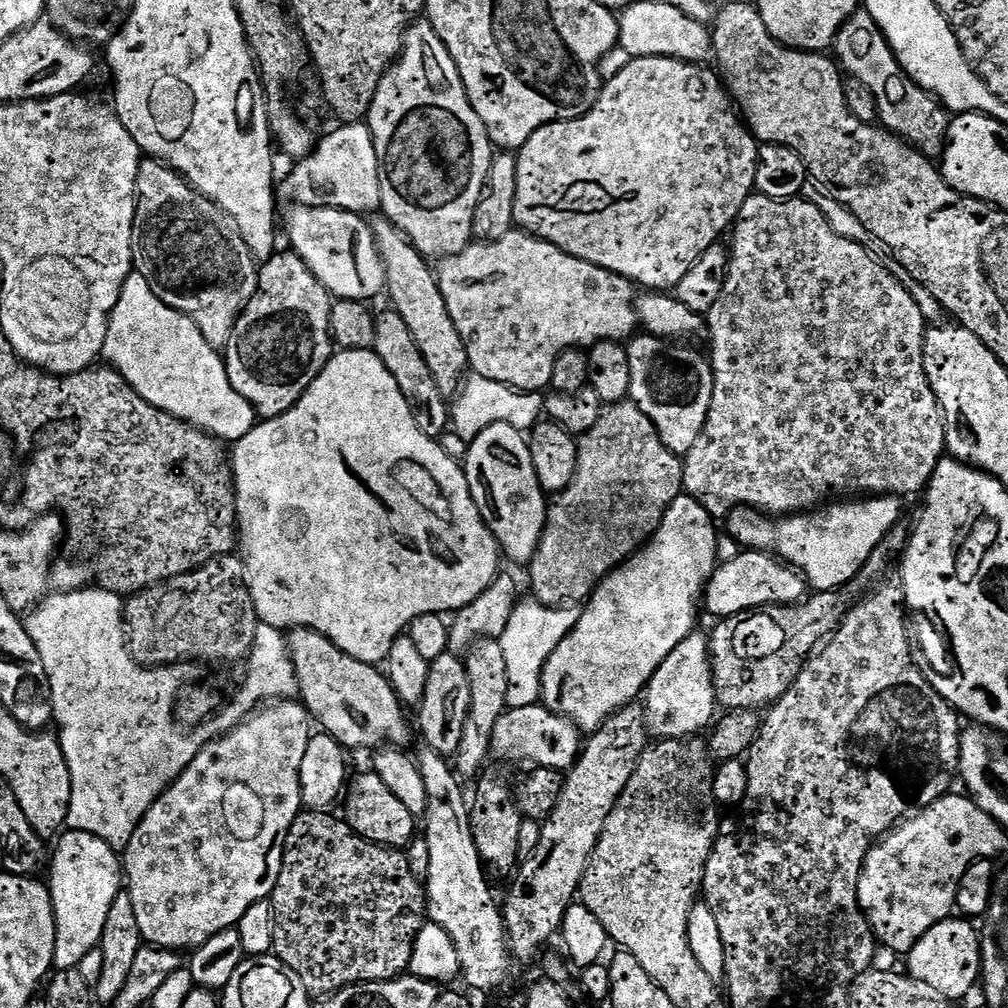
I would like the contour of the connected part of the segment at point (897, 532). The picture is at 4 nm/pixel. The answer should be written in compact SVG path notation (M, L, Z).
M901 522L884 535L859 574L844 587L834 592L813 591L795 606L767 604L765 608L754 608L750 612L721 619L716 633L710 636L717 705L724 710L756 710L761 707L759 704L771 706L784 696L798 678L805 660L836 631L845 614L856 607L861 597L887 577L884 575L888 567L903 557L910 535L909 525L906 524Z

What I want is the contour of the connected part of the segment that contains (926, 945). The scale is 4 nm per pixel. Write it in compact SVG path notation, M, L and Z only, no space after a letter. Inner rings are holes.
M949 918L938 922L906 953L908 960L907 975L918 982L926 982L945 1000L959 1002L964 995L980 983L980 967L982 966L982 936L976 933L971 919Z

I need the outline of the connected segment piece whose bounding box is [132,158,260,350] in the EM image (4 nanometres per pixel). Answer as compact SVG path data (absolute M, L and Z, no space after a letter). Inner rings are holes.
M151 158L141 159L138 178L136 179L136 217L134 218L134 226L132 227L132 262L135 271L140 272L142 278L146 278L146 282L150 282L160 290L172 288L172 292L165 291L163 293L166 304L183 313L184 316L189 316L198 328L202 330L202 334L210 342L210 346L217 350L227 349L232 337L232 331L236 325L236 319L239 318L244 307L250 302L250 298L258 290L258 282L260 281L258 261L253 256L250 246L246 246L246 242L233 220L216 205L216 201L209 198L209 196L205 196L203 192L196 191L176 169L168 167L161 160L153 160Z

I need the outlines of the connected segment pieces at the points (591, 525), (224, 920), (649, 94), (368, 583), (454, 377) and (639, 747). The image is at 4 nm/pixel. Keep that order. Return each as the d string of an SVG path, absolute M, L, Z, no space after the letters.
M631 399L622 400L619 404L607 405L595 426L590 426L590 430L579 437L578 466L576 467L574 478L564 487L564 491L555 497L556 504L554 500L554 503L551 505L548 513L548 522L544 525L544 533L540 539L540 545L534 554L534 558L530 561L530 569L532 568L531 595L535 599L541 600L544 604L549 604L552 608L568 606L576 602L572 600L580 600L579 602L587 601L593 590L599 586L605 576L609 576L619 564L624 563L639 548L643 548L648 543L648 539L658 530L658 526L662 526L662 518L666 514L670 502L674 502L674 498L678 498L683 492L684 461L681 457L675 456L664 445L662 438L658 438L658 430L654 426L654 422L650 422L650 418L646 414L642 414L642 410L638 410L638 406L633 404Z
M299 699L273 700L248 716L231 732L217 736L209 744L201 748L200 753L186 766L186 770L175 780L146 810L142 822L138 822L138 830L134 830L134 838L130 838L128 847L122 852L122 876L126 881L126 890L134 902L134 914L138 918L140 939L144 944L152 944L156 948L173 950L195 950L202 947L214 934L222 934L222 930L230 930L239 924L242 914L254 906L254 902L269 899L278 882L278 874L282 874L284 861L284 840L288 836L290 826L294 826L300 817L302 803L300 798L299 771L302 770L302 758L306 754L306 742L314 734L314 720L309 716L307 708Z
M637 56L629 59L627 62L629 64L617 76L612 76L609 80L607 77L606 83L601 87L598 102L589 112L573 120L553 120L551 124L543 124L534 134L530 134L530 138L518 149L518 155L516 157L516 161L518 162L518 194L514 198L514 218L516 219L517 225L523 231L532 233L539 240L545 240L562 250L566 250L566 254L574 254L574 258L582 258L586 262L594 262L594 266L602 266L606 270L617 272L620 276L627 277L628 280L638 285L641 289L675 290L678 282L682 282L682 278L690 270L690 266L694 266L694 262L698 262L700 255L706 250L710 250L710 246L717 243L723 237L720 235L724 231L725 235L735 225L742 206L748 200L749 196L753 195L756 186L756 167L758 166L760 144L756 137L753 136L752 131L748 129L748 125L744 123L744 117L738 111L737 105L734 103L723 79L711 67L709 67L710 69L704 68L708 66L690 60L675 60L669 56Z
M345 348L337 351L320 371L318 378L310 382L293 408L281 416L261 419L250 430L250 434L235 441L230 448L230 463L232 479L236 485L238 552L244 558L246 592L251 607L253 604L260 615L259 623L281 630L309 628L321 632L326 639L334 642L334 646L338 646L338 650L350 654L350 658L380 666L387 661L396 639L411 629L414 618L435 612L455 614L490 587L502 572L500 544L480 517L461 461L455 460L440 443L439 439L418 430L412 404L402 394L386 362L370 348Z
M387 222L375 225L376 242L380 245L380 254L384 258L386 270L386 296L392 299L391 307L410 326L414 340L430 372L438 390L445 398L459 397L469 375L468 355L462 342L462 334L458 334L458 326L454 326L454 318L450 318L450 310L446 310L446 298L442 298L440 281L429 261L410 242L410 238L402 229Z
M640 702L618 709L587 737L576 763L565 777L554 810L543 821L538 846L519 865L508 898L502 904L509 953L518 964L528 964L537 955L538 958L542 946L557 935L566 910L579 893L605 820L633 777L649 743L648 713Z

